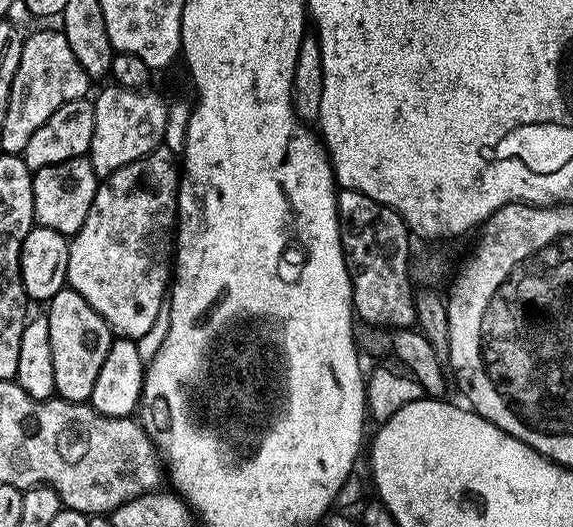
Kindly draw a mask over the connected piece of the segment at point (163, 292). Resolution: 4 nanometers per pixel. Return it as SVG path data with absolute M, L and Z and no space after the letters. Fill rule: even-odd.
M160 145L156 150L150 151L144 157L140 157L136 161L132 161L128 165L124 165L124 169L116 169L116 173L105 176L104 181L99 182L98 192L92 201L92 209L88 209L88 217L84 217L84 225L80 225L80 229L75 233L70 242L70 252L68 253L68 267L66 282L69 290L80 293L80 297L84 297L84 301L88 301L88 305L92 305L92 309L96 309L96 313L100 313L100 317L104 317L104 321L110 327L111 332L119 339L132 339L137 341L144 337L144 333L148 333L152 329L152 325L156 322L156 317L164 311L164 304L168 299L168 288L172 283L172 264L176 254L176 224L178 222L178 180L180 178L180 163L172 152L166 148L166 145Z

